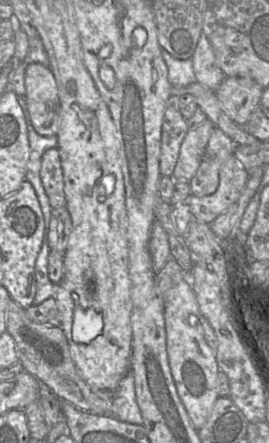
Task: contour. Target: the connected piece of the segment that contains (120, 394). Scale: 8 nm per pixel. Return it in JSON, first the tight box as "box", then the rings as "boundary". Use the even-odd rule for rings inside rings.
{"box":[112,372,143,425],"boundary":[[[128,372],[113,390],[112,416],[126,423],[143,425],[140,408],[136,402],[134,377]]]}

